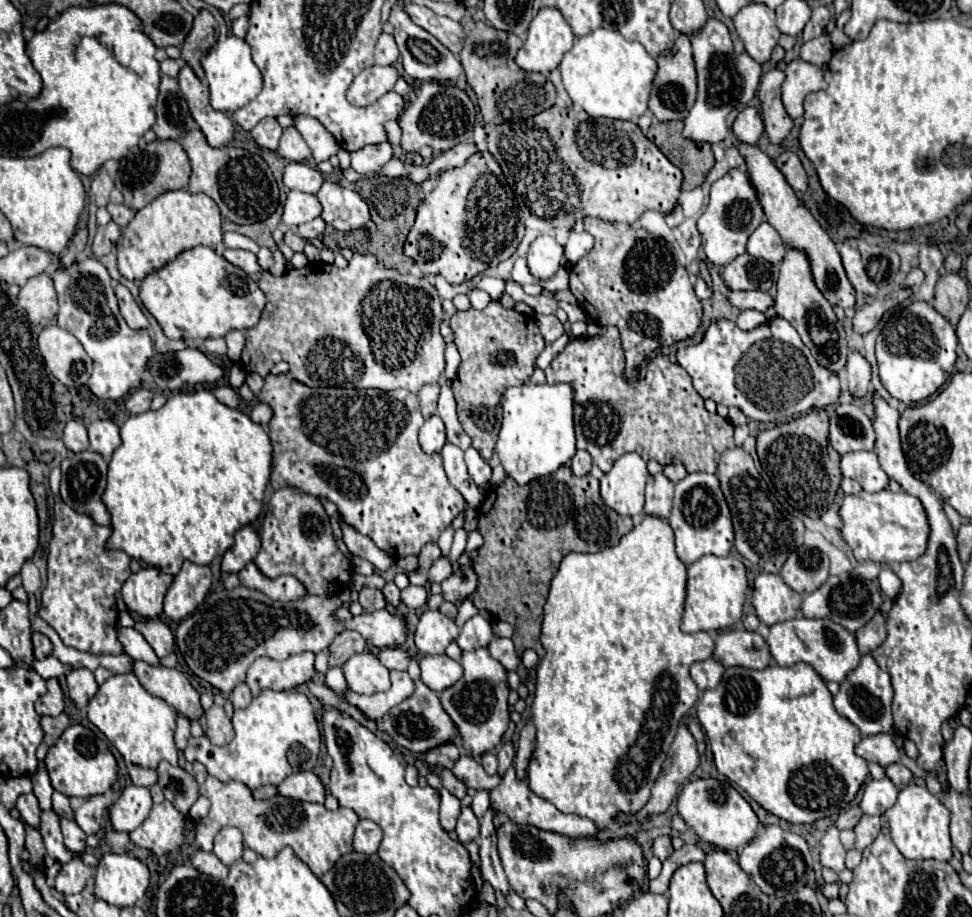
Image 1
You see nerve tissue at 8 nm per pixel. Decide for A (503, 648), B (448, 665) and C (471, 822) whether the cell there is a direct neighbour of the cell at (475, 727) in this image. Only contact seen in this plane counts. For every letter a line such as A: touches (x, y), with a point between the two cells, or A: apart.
A: touches (497, 660)
B: touches (457, 680)
C: apart

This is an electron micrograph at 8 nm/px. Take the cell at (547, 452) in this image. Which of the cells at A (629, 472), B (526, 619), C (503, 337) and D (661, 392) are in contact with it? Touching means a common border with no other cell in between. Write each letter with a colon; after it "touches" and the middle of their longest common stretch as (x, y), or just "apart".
A: apart
B: touches (529, 482)
C: touches (501, 410)
D: touches (572, 410)

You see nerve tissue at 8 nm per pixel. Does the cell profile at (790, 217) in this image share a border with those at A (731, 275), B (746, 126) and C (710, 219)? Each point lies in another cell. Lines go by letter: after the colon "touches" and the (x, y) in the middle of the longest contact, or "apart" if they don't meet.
A: apart
B: touches (746, 143)
C: touches (756, 191)

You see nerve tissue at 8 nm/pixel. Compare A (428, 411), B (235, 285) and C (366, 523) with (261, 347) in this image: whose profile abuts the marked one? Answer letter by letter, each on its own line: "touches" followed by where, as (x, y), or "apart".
A: touches (426, 384)
B: touches (263, 308)
C: touches (350, 388)

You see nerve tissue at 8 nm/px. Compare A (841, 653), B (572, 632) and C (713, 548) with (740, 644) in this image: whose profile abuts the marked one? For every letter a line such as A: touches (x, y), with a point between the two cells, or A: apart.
A: touches (769, 648)
B: touches (713, 647)
C: apart

